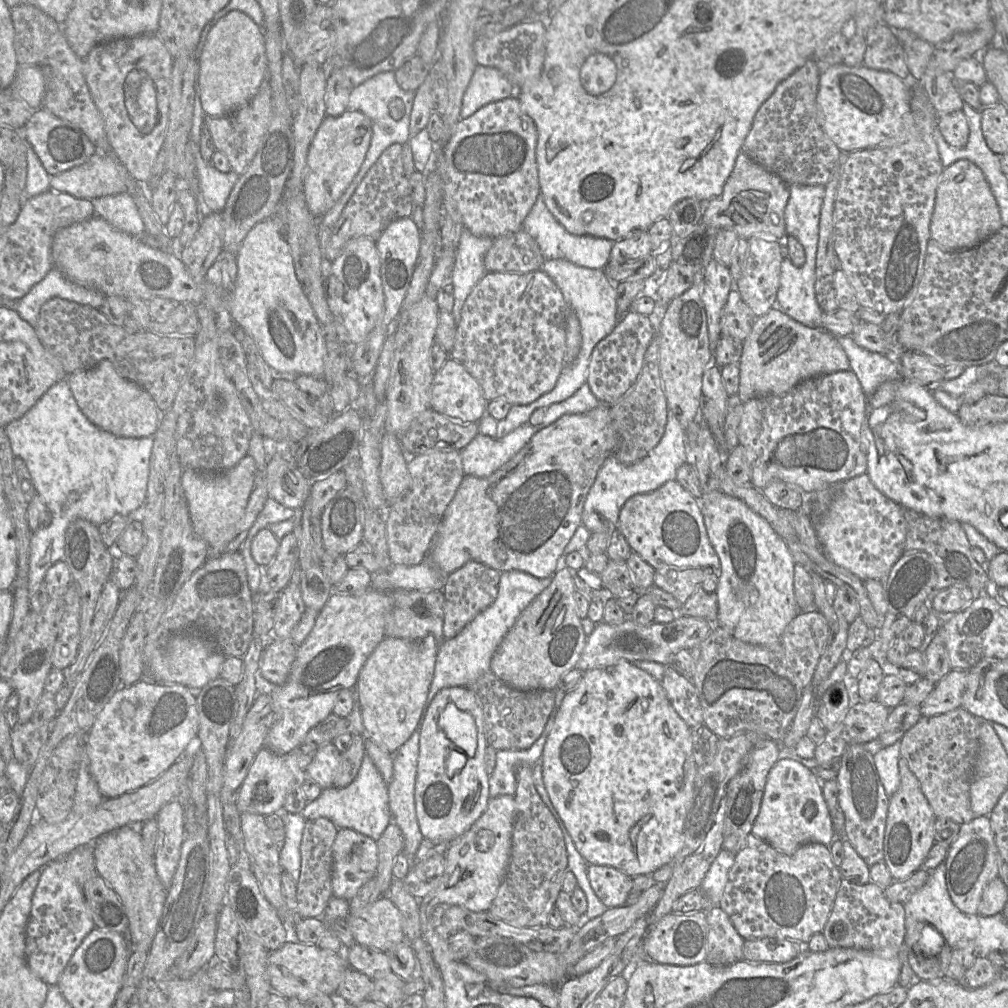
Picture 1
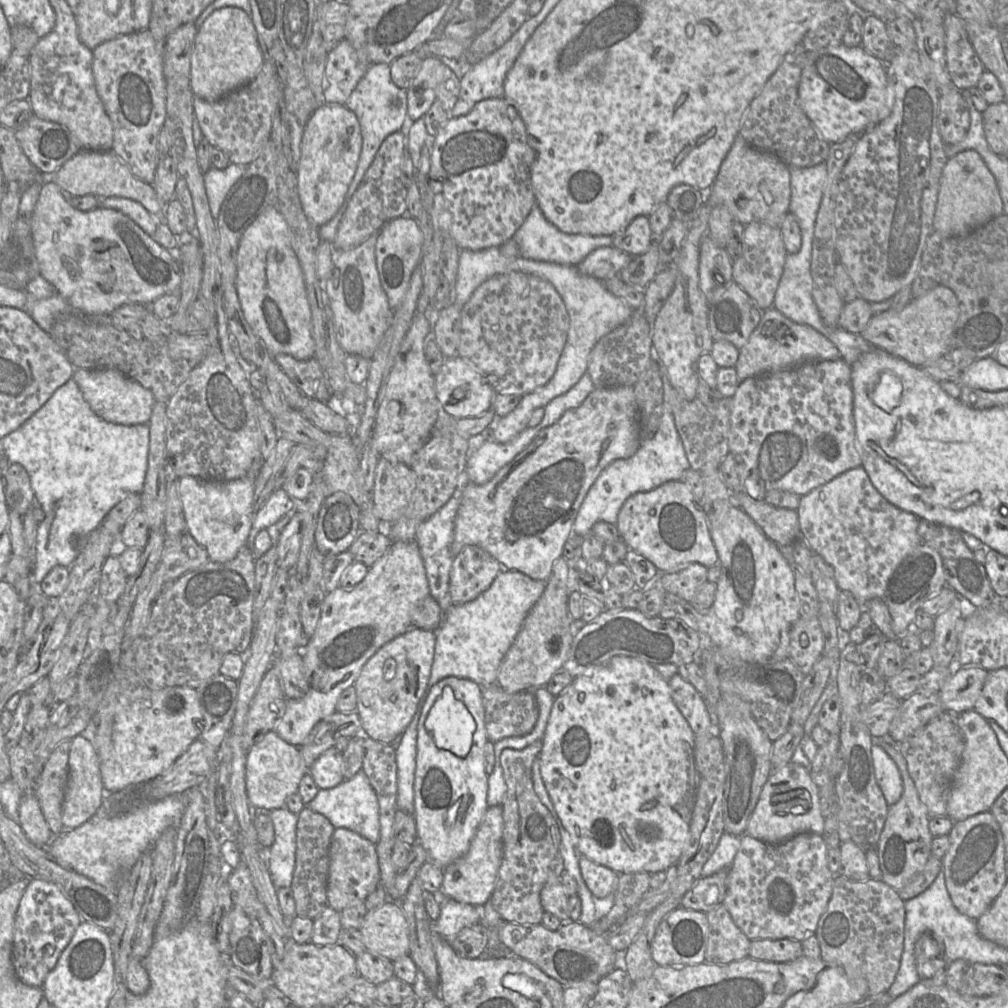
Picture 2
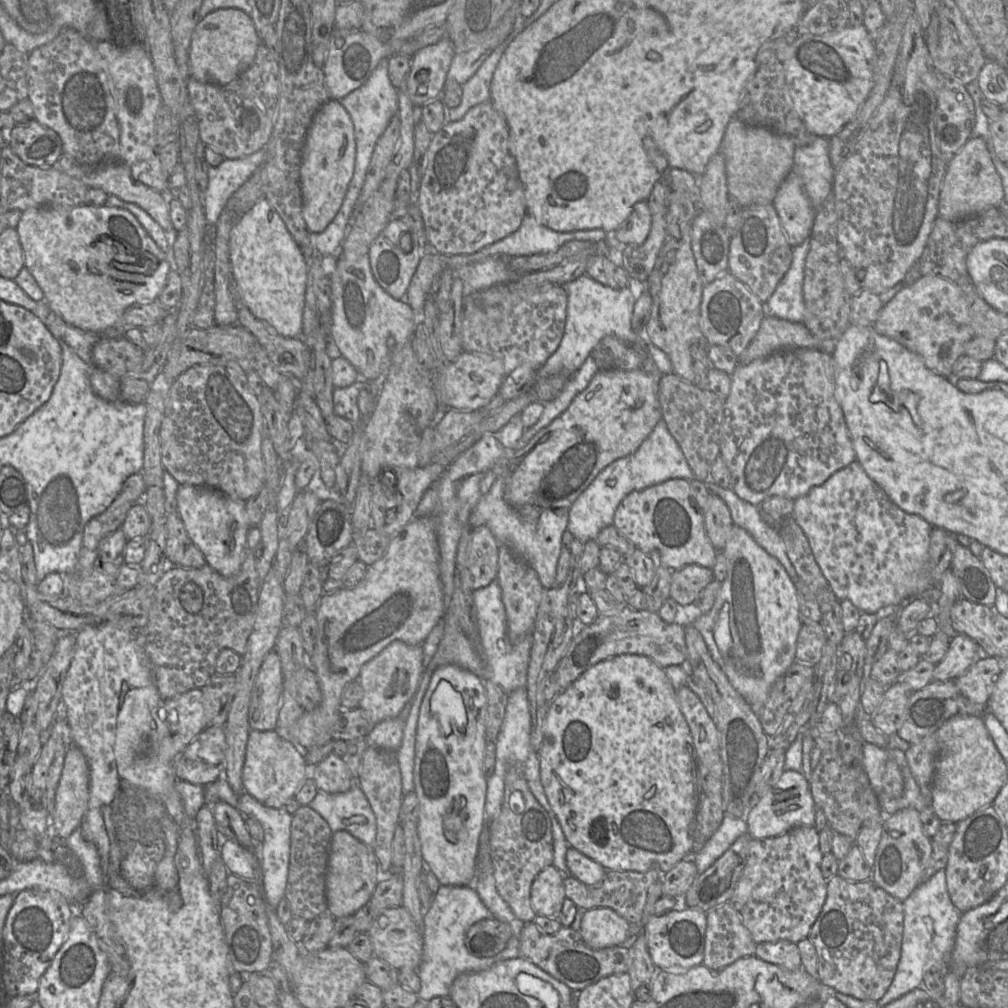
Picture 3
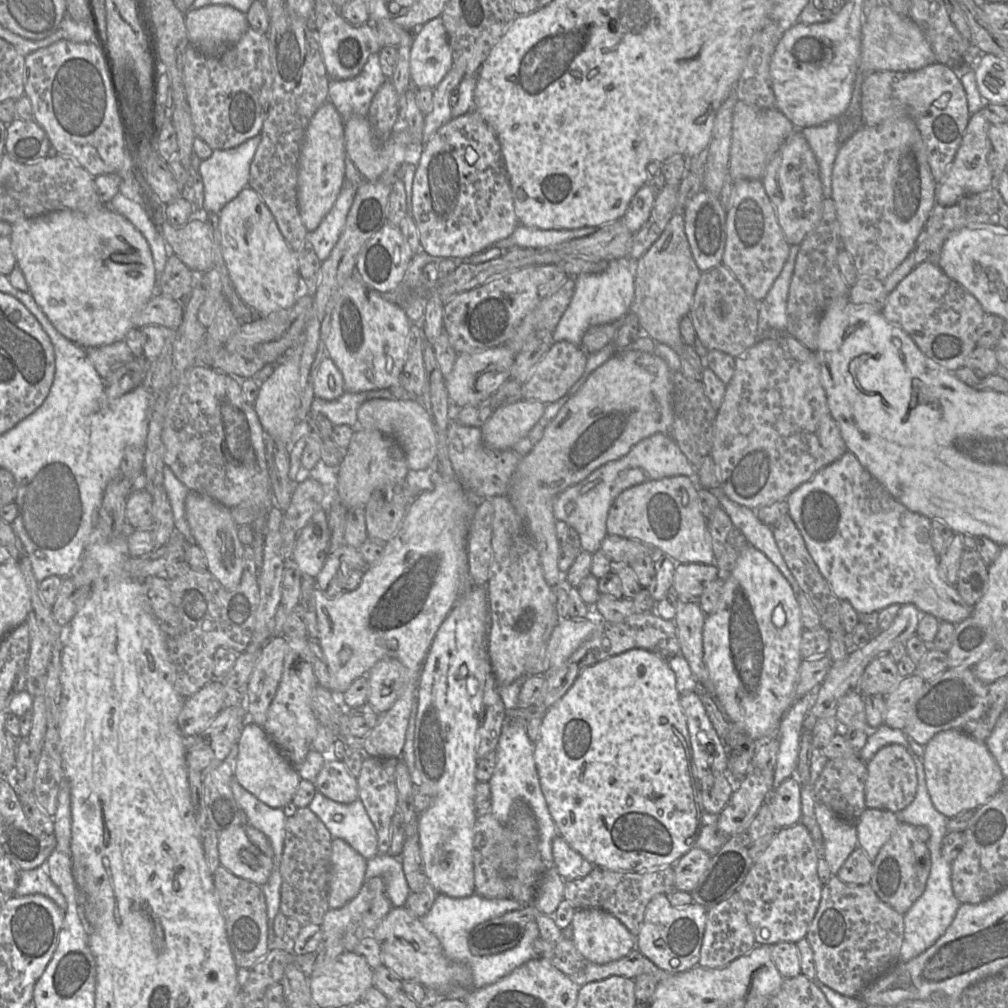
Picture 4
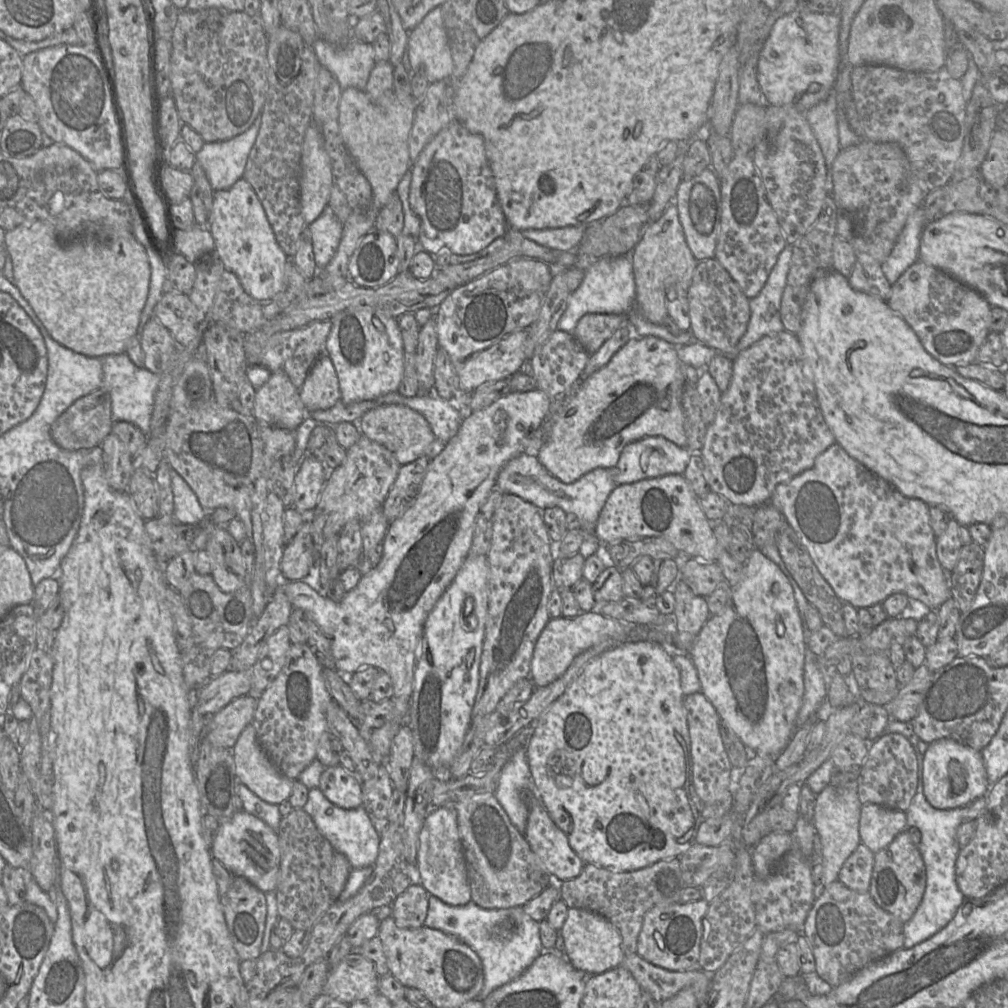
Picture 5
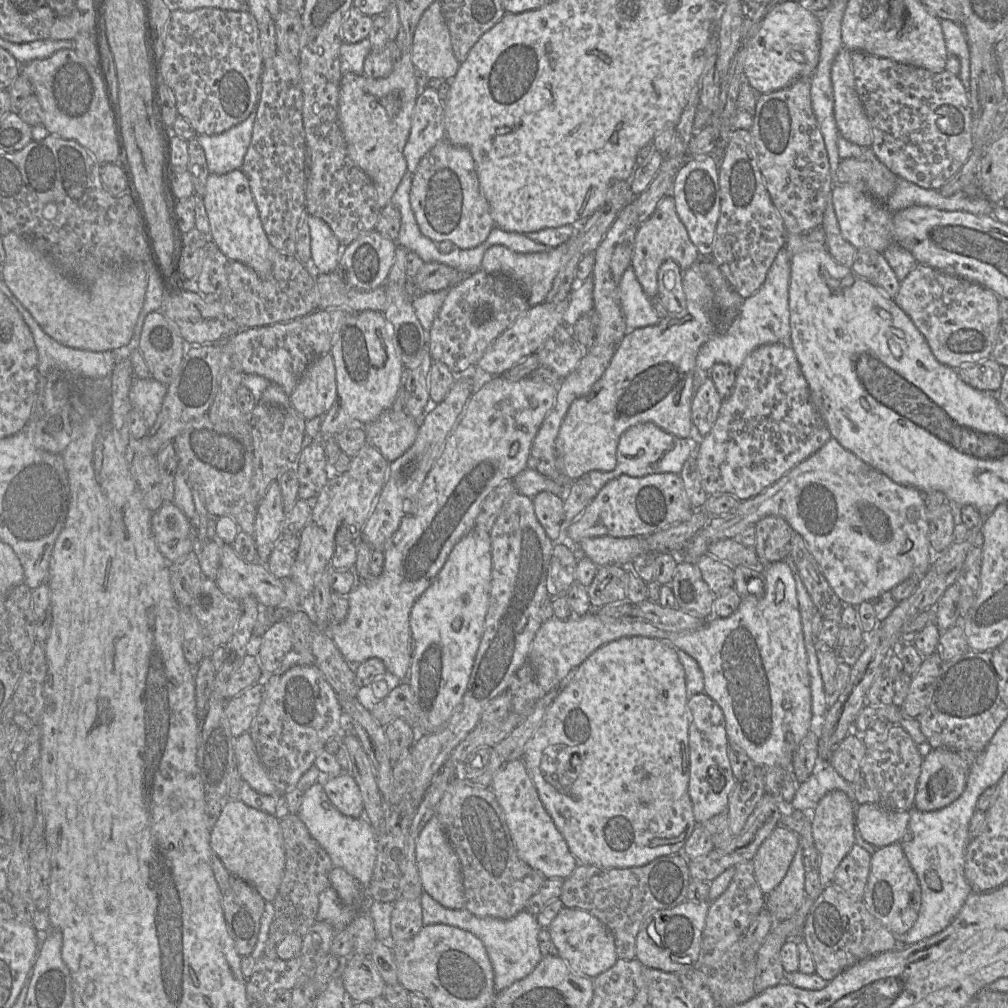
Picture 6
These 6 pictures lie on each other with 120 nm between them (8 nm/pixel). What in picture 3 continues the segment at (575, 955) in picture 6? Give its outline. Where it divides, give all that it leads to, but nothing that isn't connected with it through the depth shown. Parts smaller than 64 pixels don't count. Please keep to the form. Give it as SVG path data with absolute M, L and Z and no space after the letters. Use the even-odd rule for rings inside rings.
M611 908L588 909L579 932L593 949L628 944L633 939L632 925Z

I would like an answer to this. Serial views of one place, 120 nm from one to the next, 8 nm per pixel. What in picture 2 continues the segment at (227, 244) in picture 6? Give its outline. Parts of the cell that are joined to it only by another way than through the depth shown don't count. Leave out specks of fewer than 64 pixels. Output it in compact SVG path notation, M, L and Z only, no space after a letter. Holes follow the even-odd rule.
M271 206L264 210L242 234L237 251L235 286L247 323L272 356L284 353L297 360L308 360L314 357L312 314L304 277L292 248L290 229L277 206Z

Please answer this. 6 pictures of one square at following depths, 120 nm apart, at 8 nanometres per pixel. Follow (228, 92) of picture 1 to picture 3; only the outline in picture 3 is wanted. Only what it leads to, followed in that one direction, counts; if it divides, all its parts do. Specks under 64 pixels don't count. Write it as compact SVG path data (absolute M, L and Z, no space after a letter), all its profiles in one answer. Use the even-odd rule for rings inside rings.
M233 7L215 9L200 18L192 32L189 76L203 83L226 85L252 64L260 43L250 15Z

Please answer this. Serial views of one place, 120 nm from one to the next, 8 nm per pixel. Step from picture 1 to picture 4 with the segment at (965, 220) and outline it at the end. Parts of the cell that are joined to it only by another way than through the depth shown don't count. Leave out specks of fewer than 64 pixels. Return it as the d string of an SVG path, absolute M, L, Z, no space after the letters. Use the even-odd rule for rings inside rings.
M984 108L970 115L962 143L936 188L936 202L942 206L951 206L965 195L987 190L995 185L995 177L988 164L990 151L989 127Z

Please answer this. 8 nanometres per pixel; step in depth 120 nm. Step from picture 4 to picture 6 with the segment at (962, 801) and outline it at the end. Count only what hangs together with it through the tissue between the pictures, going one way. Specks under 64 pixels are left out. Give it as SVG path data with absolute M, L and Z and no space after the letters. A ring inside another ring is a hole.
M948 748L932 749L921 764L913 807L922 812L944 808L954 802L963 793L971 762L955 750Z

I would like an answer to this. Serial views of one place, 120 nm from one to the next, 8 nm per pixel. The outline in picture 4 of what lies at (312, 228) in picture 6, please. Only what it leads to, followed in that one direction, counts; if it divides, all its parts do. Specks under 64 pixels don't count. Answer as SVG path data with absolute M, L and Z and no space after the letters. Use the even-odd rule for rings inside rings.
M345 182L332 209L325 216L325 218L321 221L317 229L315 229L312 232L307 232L306 240L311 243L318 259L321 262L325 261L330 256L334 246L336 245L336 243L338 242L340 238L340 235L346 224L348 212L356 196L357 189L358 187L355 187L348 182Z

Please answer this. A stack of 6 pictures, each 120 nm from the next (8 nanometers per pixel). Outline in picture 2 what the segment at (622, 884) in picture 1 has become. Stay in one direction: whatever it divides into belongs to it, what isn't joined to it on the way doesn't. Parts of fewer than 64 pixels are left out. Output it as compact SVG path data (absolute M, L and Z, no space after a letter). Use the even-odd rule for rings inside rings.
M579 855L579 865L583 880L595 898L603 899L615 893L618 873L582 855Z

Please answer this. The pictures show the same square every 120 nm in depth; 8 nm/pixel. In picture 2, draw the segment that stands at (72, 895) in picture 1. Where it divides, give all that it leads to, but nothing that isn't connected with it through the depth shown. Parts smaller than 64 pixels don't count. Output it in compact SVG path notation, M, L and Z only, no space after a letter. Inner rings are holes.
M30 879L21 898L14 922L12 964L18 979L26 985L42 988L45 978L56 966L61 953L69 944L81 922L73 904L56 884L45 880Z

